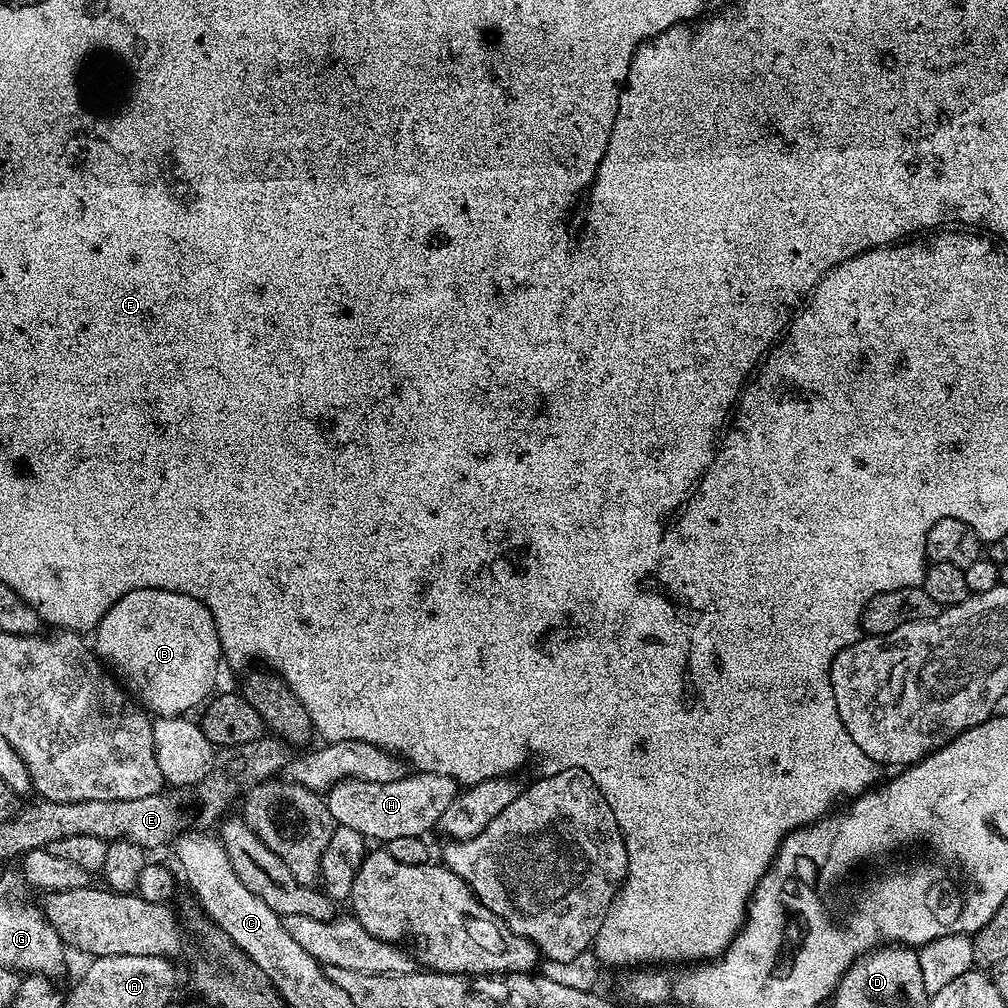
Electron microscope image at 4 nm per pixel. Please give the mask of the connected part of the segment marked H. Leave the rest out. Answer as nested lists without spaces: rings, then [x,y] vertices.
[[[413,771],[406,774],[398,782],[362,782],[361,780],[340,780],[327,789],[326,799],[328,809],[339,826],[350,826],[359,836],[387,842],[390,839],[409,836],[427,837],[431,828],[435,829],[440,823],[442,814],[450,802],[454,802],[458,791],[457,781],[446,774],[437,772]]]

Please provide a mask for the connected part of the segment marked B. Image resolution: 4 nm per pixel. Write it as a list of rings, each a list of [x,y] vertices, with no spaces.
[[[161,588],[134,590],[110,606],[108,613],[100,619],[100,625],[94,629],[95,636],[94,648],[99,659],[153,717],[184,716],[191,713],[188,712],[191,708],[199,709],[213,695],[212,687],[220,672],[222,653],[214,618],[200,600]]]

